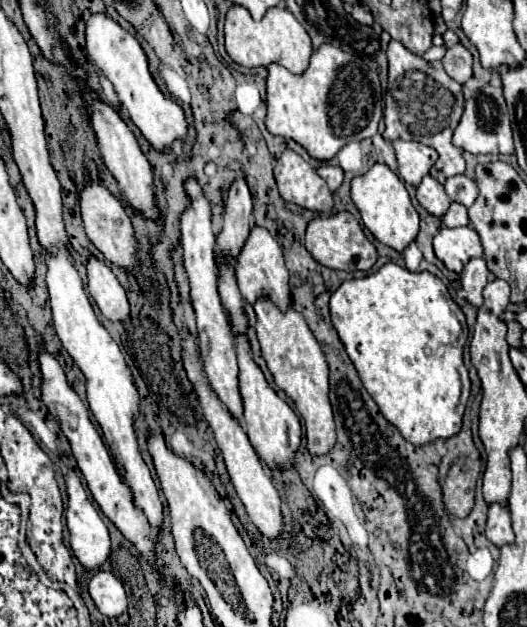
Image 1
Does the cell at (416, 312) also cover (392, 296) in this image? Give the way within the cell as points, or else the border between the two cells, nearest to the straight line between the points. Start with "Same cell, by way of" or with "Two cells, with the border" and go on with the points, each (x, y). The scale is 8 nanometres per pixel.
Same cell, by way of (394, 307)

